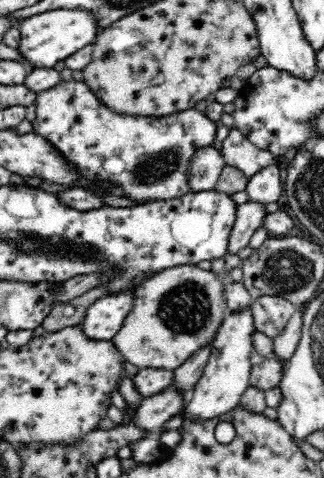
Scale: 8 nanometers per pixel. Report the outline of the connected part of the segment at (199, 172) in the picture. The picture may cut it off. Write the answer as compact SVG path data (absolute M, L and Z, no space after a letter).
M213 146L199 148L190 157L188 177L191 192L213 190L226 166L222 153Z

